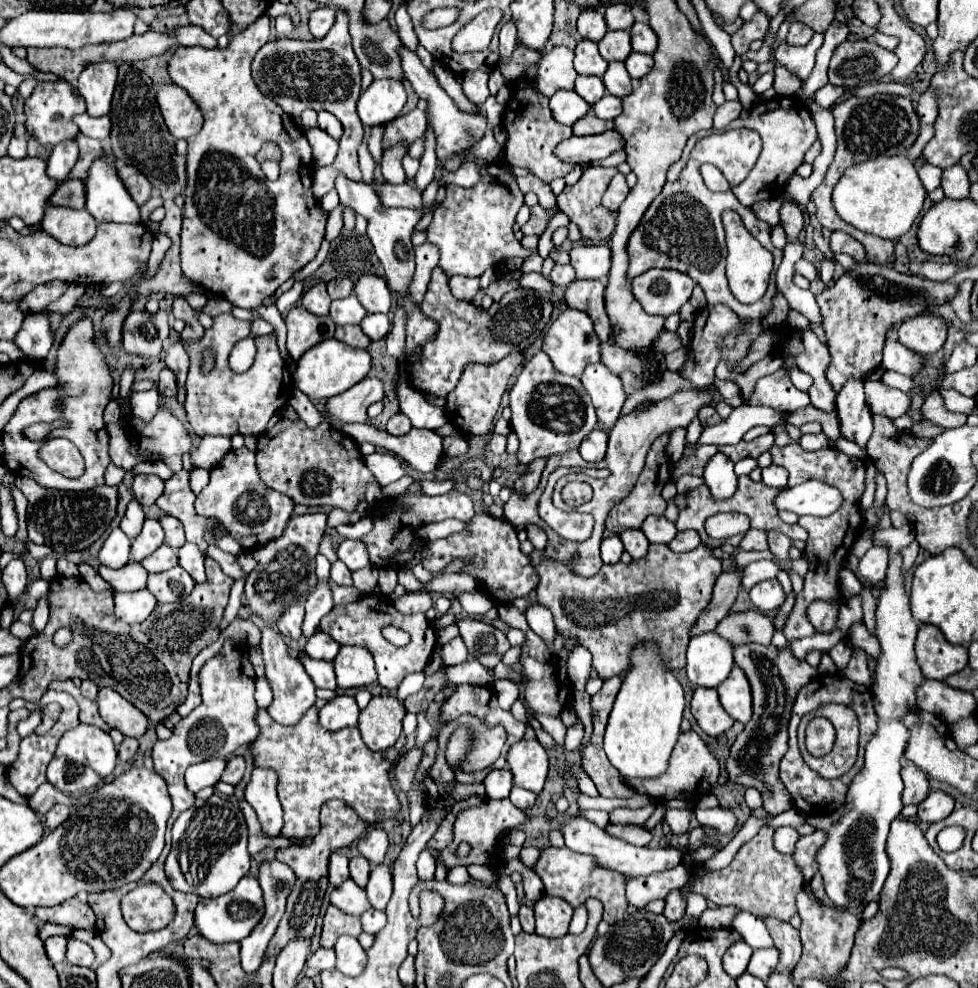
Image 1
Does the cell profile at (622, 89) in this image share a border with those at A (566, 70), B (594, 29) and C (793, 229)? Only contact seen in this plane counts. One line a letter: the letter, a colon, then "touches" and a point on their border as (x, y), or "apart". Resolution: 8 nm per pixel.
A: apart
B: apart
C: apart

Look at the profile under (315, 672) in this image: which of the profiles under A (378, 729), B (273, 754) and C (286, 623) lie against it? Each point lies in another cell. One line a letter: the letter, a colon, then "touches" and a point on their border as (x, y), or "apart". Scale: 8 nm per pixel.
A: apart
B: apart
C: apart

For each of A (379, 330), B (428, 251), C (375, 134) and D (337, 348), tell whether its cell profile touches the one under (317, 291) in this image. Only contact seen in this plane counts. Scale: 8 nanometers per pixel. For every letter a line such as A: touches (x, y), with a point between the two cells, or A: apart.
A: apart
B: apart
C: apart
D: apart

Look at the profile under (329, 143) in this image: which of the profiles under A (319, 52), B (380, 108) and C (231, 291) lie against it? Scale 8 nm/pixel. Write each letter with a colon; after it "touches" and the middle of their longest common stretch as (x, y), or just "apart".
A: touches (333, 160)
B: apart
C: touches (309, 147)

